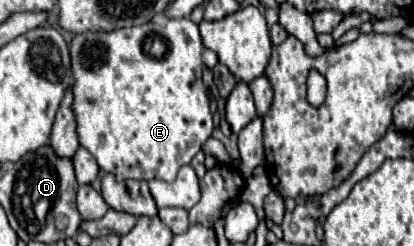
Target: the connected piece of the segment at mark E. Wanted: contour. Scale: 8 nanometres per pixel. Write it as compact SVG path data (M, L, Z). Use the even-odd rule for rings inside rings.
M189 18L165 20L165 24L145 22L141 26L119 28L113 32L83 32L75 34L69 44L71 72L73 72L73 106L77 120L79 144L89 150L99 168L121 180L175 180L177 170L189 164L193 156L203 148L213 132L213 114L209 110L207 90L201 80L201 36L195 22ZM149 34L159 34L167 44L163 58L147 54L145 40Z

